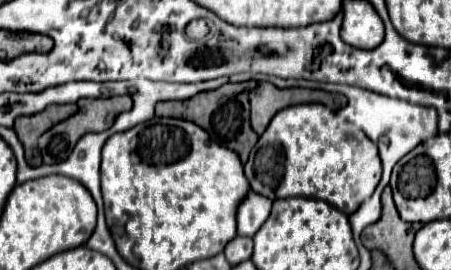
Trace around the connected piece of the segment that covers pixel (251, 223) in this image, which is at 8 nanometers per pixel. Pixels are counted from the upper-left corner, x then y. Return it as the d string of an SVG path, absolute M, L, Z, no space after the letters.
M249 189L245 199L237 207L237 233L253 237L257 229L267 221L271 213L271 199Z

